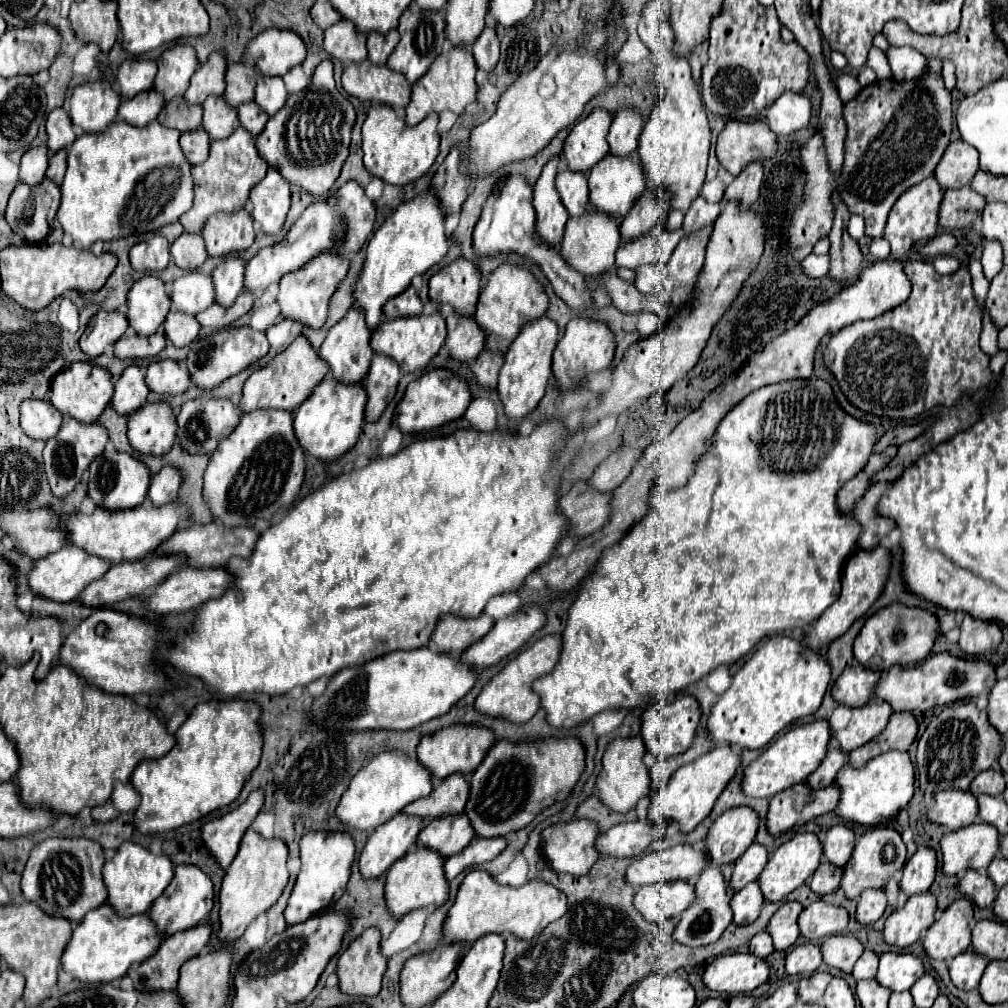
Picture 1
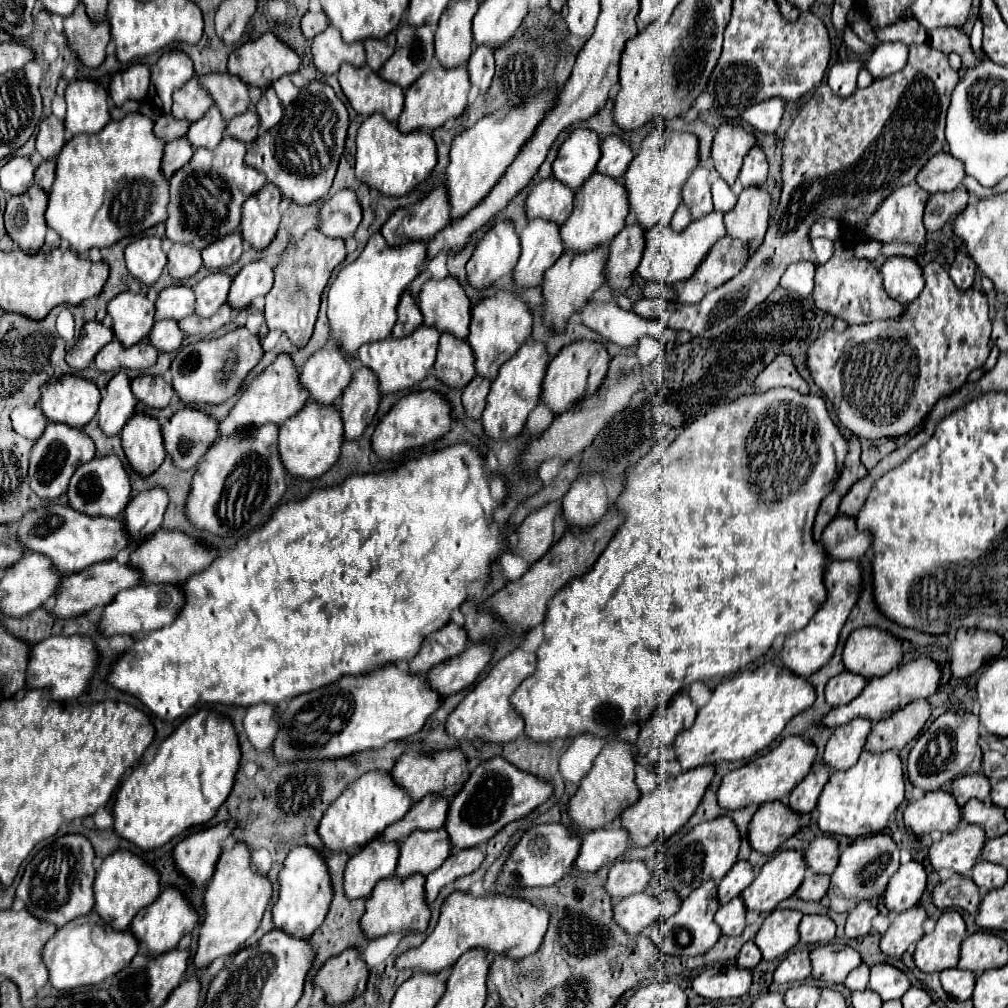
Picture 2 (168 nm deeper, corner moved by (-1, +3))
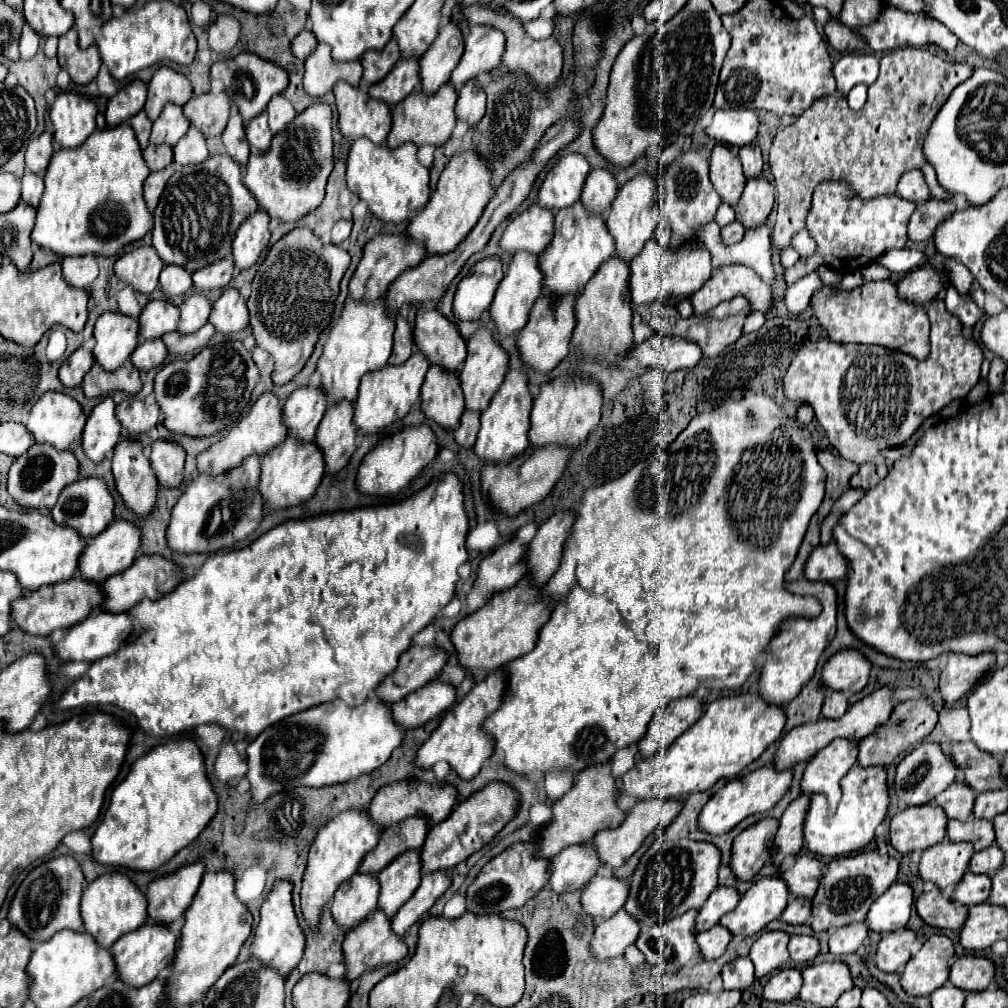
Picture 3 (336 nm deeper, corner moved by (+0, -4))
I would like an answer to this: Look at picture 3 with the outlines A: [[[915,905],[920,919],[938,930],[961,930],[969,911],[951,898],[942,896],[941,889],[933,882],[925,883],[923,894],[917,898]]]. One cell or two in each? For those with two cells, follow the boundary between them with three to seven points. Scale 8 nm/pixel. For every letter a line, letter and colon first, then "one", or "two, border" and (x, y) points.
A: one

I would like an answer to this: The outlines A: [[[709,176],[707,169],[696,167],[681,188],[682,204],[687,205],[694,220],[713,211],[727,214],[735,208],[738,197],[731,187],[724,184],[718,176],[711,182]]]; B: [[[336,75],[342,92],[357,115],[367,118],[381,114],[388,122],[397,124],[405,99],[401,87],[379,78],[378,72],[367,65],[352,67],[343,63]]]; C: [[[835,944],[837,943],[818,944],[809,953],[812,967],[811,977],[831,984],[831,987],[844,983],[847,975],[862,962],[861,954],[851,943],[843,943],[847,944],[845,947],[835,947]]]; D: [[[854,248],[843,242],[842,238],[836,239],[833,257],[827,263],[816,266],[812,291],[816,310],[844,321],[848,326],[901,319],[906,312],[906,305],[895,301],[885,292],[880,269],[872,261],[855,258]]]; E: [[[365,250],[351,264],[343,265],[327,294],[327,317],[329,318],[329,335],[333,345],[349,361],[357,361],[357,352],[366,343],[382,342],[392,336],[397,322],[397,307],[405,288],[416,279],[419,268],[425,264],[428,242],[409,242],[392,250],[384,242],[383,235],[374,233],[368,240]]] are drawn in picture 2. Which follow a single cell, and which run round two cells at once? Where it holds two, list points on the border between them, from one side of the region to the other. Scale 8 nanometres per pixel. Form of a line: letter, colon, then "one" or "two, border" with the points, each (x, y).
A: two, border (712, 182), (711, 199), (714, 210)
B: one
C: one
D: one
E: one

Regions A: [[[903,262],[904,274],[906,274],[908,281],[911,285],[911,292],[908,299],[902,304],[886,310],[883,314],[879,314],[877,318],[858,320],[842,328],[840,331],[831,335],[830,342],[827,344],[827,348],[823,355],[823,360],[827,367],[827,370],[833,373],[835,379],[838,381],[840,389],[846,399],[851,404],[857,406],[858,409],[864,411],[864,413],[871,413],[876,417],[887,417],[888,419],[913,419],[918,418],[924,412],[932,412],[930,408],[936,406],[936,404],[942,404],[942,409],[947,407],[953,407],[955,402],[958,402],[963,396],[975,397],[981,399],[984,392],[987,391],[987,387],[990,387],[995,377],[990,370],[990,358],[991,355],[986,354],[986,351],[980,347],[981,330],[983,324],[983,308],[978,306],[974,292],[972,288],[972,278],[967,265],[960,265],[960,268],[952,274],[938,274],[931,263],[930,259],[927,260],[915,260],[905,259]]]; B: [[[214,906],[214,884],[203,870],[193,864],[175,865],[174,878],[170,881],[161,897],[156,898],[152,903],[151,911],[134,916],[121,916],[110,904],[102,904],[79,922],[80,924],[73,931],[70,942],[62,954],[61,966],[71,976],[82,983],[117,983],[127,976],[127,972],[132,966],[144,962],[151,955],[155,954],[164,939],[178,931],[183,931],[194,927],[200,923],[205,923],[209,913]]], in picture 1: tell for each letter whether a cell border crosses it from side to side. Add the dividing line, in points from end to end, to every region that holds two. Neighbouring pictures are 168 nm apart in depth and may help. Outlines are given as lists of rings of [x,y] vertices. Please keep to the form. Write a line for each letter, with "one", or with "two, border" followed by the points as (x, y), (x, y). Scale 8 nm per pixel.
A: one
B: two, border (149, 912), (149, 917), (166, 936)

